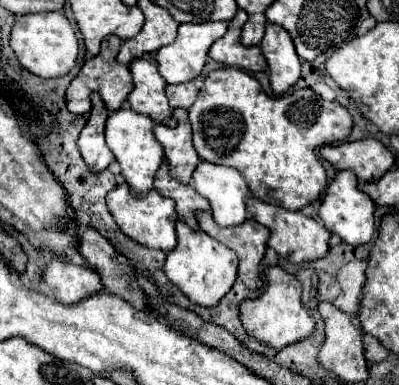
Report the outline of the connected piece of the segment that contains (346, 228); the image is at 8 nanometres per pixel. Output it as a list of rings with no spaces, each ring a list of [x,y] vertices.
[[[338,171],[336,177],[326,187],[326,193],[322,197],[322,205],[318,211],[318,217],[322,219],[324,227],[330,233],[336,233],[342,237],[342,241],[350,245],[362,245],[372,239],[374,233],[374,203],[372,199],[358,189],[358,179],[352,171]]]

